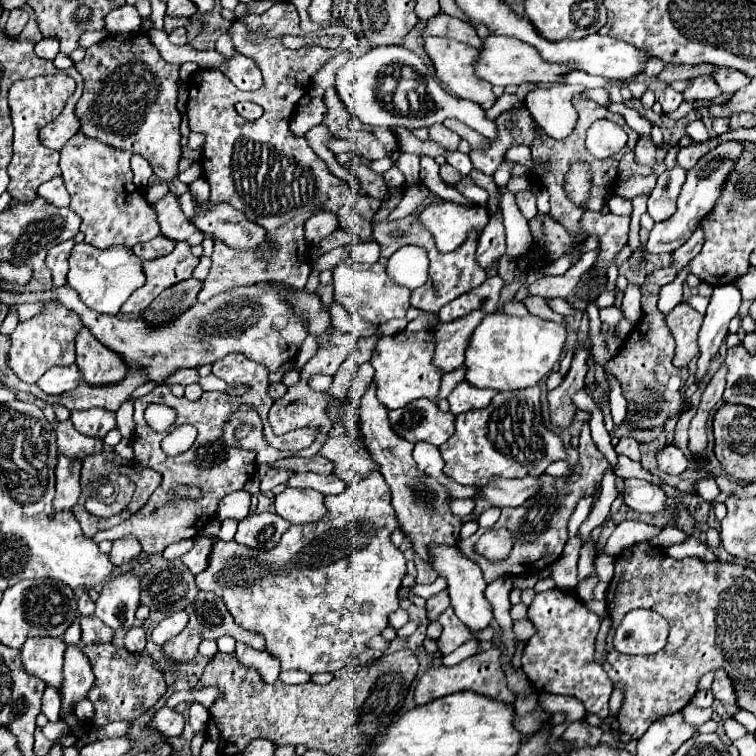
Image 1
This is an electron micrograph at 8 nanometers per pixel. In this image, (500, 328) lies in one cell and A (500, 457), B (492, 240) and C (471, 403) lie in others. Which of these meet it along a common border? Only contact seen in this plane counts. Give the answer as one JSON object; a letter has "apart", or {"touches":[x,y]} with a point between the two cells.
{"A":{"touches":[518,389]},"B":"apart","C":{"touches":[480,388]}}

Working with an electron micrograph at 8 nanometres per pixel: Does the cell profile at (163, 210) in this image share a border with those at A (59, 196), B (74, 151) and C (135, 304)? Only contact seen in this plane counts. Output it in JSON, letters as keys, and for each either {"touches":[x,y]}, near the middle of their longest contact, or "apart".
{"A":"apart","B":{"touches":[157,219]},"C":{"touches":[184,240]}}

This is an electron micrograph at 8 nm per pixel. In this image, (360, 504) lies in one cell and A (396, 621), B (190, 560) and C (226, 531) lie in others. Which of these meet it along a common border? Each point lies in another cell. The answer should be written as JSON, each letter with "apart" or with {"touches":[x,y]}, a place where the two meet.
{"A":{"touches":[391,614]},"B":{"touches":[207,558]},"C":{"touches":[224,540]}}

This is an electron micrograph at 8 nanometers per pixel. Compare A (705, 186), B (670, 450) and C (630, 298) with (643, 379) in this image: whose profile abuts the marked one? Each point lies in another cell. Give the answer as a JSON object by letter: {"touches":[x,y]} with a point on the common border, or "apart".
{"A":{"touches":[686,239]},"B":"apart","C":{"touches":[640,305]}}

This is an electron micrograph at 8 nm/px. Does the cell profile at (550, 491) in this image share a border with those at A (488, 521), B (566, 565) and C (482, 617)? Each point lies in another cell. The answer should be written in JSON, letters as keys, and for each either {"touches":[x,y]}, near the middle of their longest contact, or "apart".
{"A":{"touches":[498,518]},"B":{"touches":[561,552]},"C":{"touches":[474,562]}}

